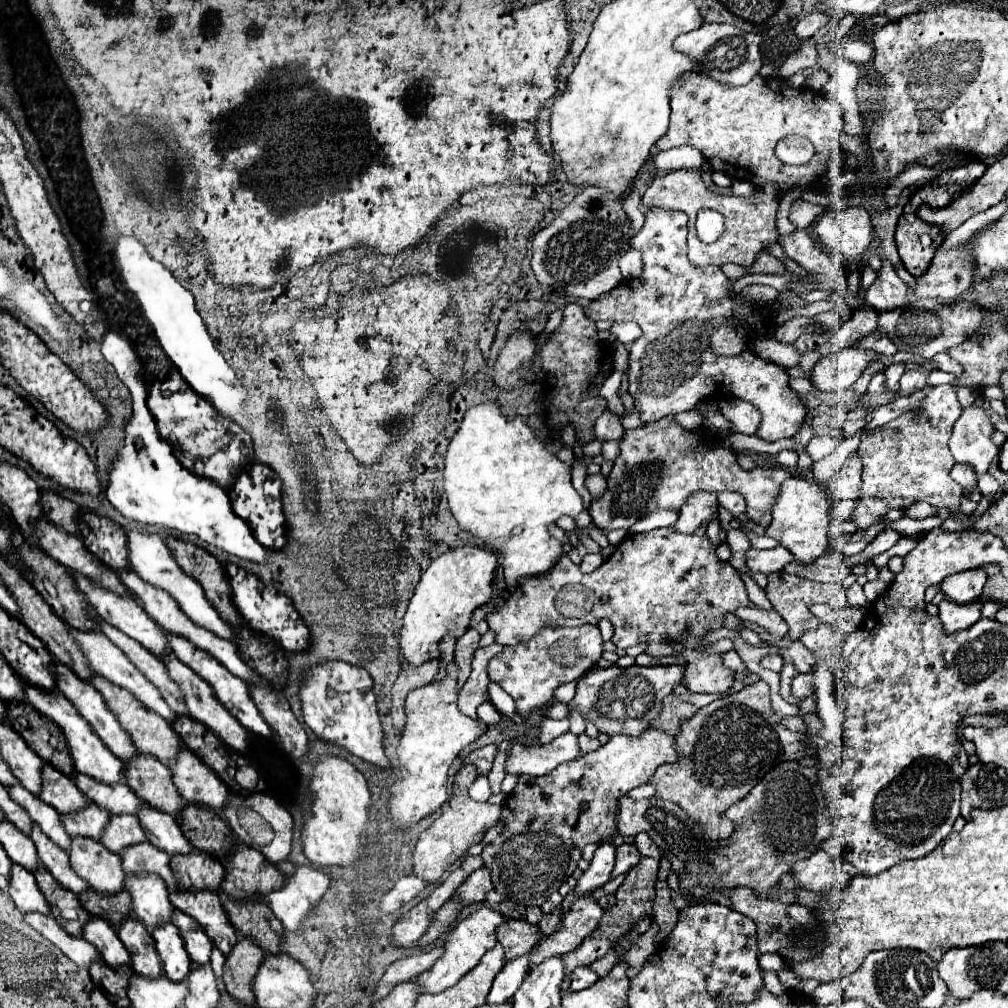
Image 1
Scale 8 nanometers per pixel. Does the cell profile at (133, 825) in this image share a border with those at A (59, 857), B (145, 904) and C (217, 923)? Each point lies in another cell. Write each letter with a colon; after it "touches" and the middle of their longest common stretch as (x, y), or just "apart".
A: apart
B: apart
C: apart

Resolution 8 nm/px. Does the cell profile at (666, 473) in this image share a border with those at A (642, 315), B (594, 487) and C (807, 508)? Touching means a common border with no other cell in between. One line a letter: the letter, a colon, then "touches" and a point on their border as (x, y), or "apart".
A: touches (658, 419)
B: touches (604, 490)
C: touches (774, 501)

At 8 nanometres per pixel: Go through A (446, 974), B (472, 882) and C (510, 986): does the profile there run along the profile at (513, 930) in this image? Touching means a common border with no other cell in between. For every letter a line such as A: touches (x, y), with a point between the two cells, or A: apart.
A: touches (497, 929)
B: apart
C: touches (522, 954)

